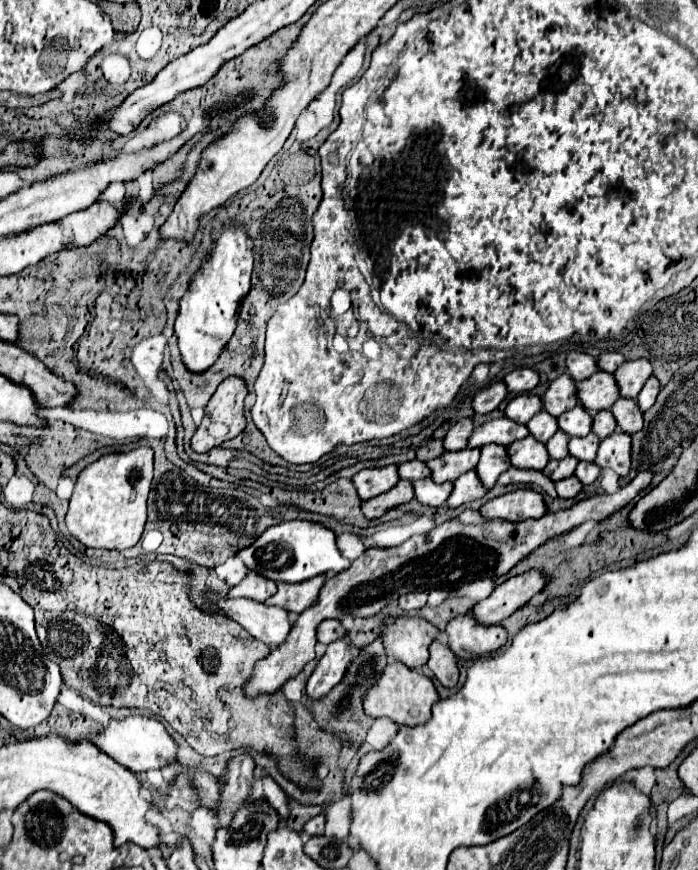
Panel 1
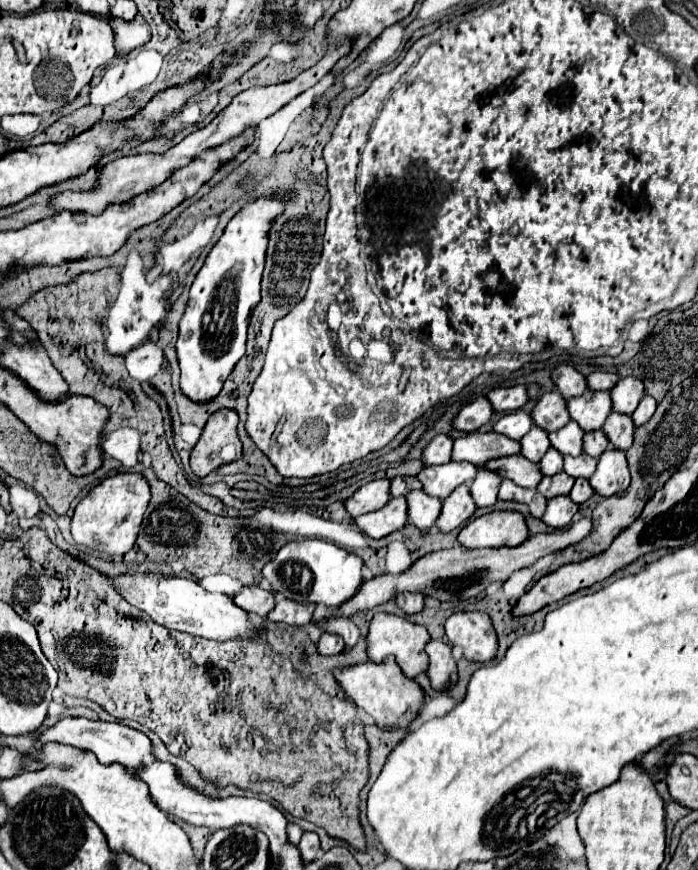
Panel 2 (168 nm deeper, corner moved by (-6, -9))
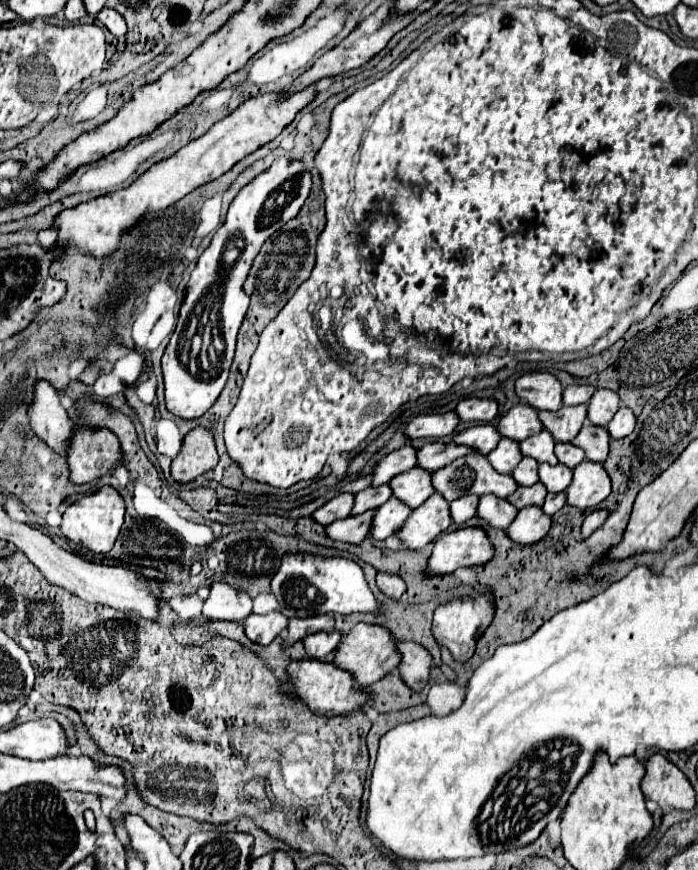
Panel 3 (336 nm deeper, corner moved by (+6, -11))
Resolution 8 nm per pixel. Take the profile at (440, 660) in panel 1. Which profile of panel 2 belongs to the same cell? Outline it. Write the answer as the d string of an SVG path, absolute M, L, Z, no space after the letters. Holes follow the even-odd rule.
M429 641L425 645L425 653L429 655L427 677L433 689L447 689L457 681L457 665L451 655L451 647L443 641Z

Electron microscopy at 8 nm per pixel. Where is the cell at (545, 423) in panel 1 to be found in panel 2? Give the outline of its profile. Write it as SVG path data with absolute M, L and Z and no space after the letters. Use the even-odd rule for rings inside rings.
M531 427L529 433L525 433L525 437L519 443L521 443L519 455L527 457L531 463L539 463L543 459L543 455L547 453L547 449L551 447L547 433L539 427Z

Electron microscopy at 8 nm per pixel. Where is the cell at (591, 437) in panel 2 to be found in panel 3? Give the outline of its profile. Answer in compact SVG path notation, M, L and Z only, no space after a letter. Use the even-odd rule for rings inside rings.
M557 443L555 445L555 455L559 457L559 461L567 467L577 467L581 461L585 461L585 453L581 447L575 447L573 443Z

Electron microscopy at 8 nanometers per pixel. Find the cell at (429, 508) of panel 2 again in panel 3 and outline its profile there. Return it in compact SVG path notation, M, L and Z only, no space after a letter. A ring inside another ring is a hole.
M391 497L387 503L383 503L383 507L379 507L375 511L371 537L373 539L387 539L389 535L395 535L399 531L399 527L403 527L403 523L409 519L411 511L413 509L407 507L403 501Z

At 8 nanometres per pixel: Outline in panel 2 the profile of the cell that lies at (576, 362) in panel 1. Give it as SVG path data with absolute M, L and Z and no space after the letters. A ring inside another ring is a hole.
M557 365L551 371L551 381L555 383L555 387L563 399L579 397L587 391L585 377L579 371L575 371L571 365Z

